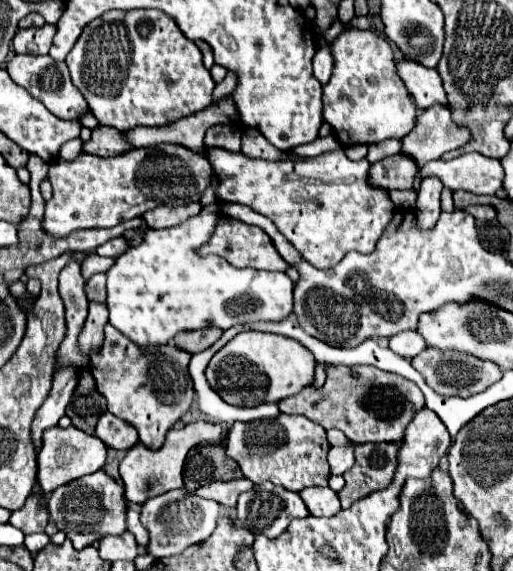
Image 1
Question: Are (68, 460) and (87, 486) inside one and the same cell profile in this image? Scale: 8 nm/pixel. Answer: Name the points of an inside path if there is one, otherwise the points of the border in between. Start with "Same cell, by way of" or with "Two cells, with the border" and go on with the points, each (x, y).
Two cells, with the border (46, 497), (55, 488), (63, 484), (104, 469)

